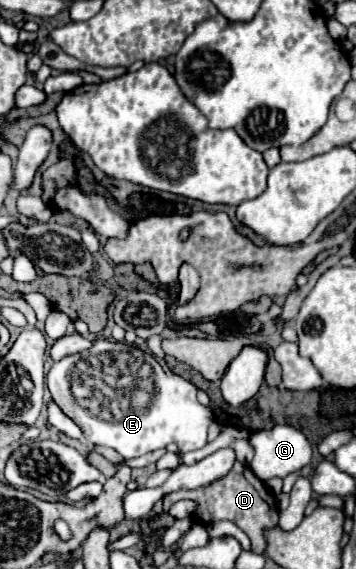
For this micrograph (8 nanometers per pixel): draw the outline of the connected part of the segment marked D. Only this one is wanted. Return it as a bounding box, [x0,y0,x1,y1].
[164,463,278,553]

